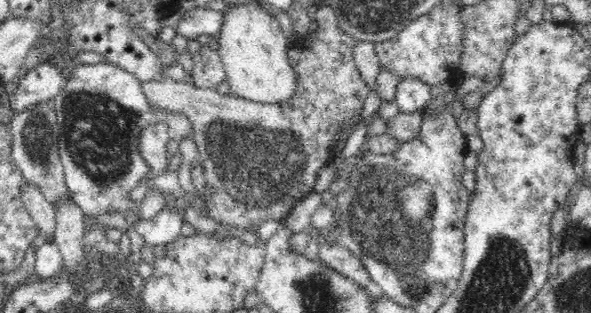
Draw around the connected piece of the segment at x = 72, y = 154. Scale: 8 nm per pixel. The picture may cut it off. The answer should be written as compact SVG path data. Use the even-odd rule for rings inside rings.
M111 63L97 65L81 65L77 67L67 83L66 89L55 99L54 112L59 127L59 154L64 166L64 178L74 202L83 210L84 217L105 215L105 213L132 213L138 211L138 205L131 201L131 191L137 185L149 185L145 180L151 169L140 155L139 135L147 125L155 125L165 121L168 125L170 138L178 142L194 131L186 115L179 112L165 112L151 108L144 95L142 84L127 70Z

